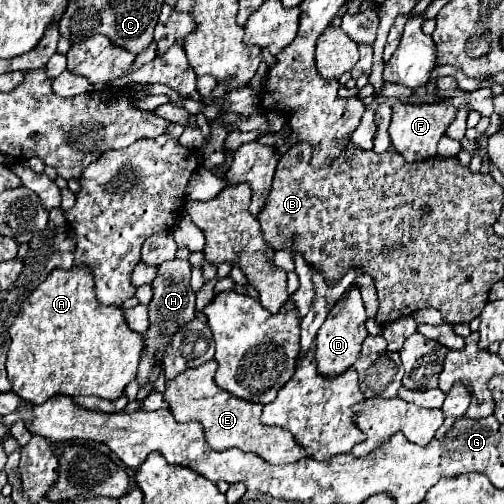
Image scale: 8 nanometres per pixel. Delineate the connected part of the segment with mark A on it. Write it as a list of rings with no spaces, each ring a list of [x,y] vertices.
[[[71,267],[67,271],[53,271],[23,303],[19,315],[15,317],[11,329],[11,345],[7,353],[7,375],[13,385],[13,393],[21,399],[41,405],[53,395],[97,395],[103,399],[117,399],[123,395],[125,387],[135,379],[139,351],[141,351],[141,333],[129,329],[121,307],[101,305],[95,299],[93,275],[87,267]]]

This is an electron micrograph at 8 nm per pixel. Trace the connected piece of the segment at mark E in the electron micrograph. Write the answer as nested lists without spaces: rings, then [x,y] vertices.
[[[211,359],[205,365],[197,369],[187,369],[185,373],[167,381],[167,389],[163,395],[177,421],[201,423],[205,431],[205,439],[213,449],[225,451],[237,447],[241,451],[257,453],[271,465],[295,463],[297,459],[303,459],[307,455],[307,451],[293,439],[293,435],[289,435],[289,431],[285,431],[283,427],[269,427],[261,423],[263,405],[241,401],[239,397],[219,389],[213,381],[215,371],[217,371],[217,363]]]

